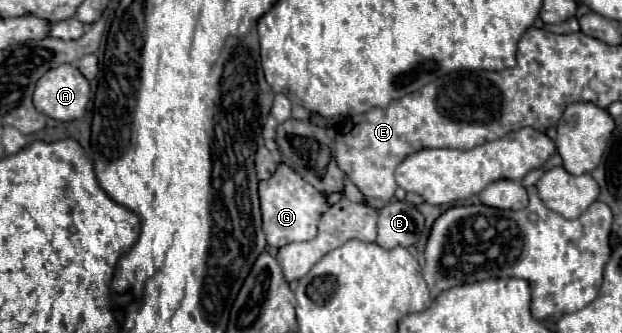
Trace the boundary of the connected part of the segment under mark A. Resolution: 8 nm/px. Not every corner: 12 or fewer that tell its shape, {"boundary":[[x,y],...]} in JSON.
{"boundary":[[75,65],[37,81],[33,103],[55,121],[81,119],[89,81]]}

